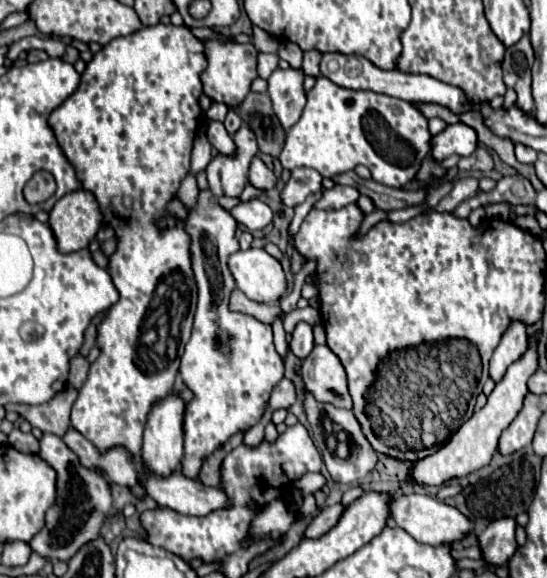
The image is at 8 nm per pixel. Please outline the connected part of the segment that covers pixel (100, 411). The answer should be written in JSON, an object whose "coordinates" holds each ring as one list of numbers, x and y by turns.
{"coordinates":[[158,23,156,27,142,27,140,31,114,39,112,43,108,43,106,47,102,47,102,51,98,51,94,55,94,59,88,63,84,75,82,75,82,83,76,89,76,93,72,97,68,97,52,115,50,115,50,127,56,133,58,143,62,145,66,157,72,161,72,165,76,167,78,179,82,181,82,187,90,193,94,193,94,197,100,203,100,209,104,213,104,223,108,227,116,229,118,235,118,249,116,253,110,257,110,275,114,285,120,291,120,301,116,305,112,305,108,309,108,319,98,327,98,347,102,349,100,357,90,365,90,373,86,383,82,385,78,399,72,407,72,427,76,427,86,439,92,439,92,443,96,443,96,447,100,447,100,451,108,451,108,447,114,447,116,443,128,447,128,451,140,451,142,447,142,431,144,431,144,419,148,415,148,411,152,409,152,403,156,399,162,399,164,395,170,393,174,379,178,375,178,367,180,367,180,359,184,353,184,345,190,339,190,331,192,331,192,319,194,319,194,309,196,309,196,281,192,275,192,267,190,267,190,259,188,259,188,235,184,235,184,225,182,221,174,221,166,215,166,203,170,201,170,197,178,191,180,181,188,175,190,171,190,149,192,149,192,141,198,133,198,117,202,113,200,105,198,105,198,97,202,95,202,83,200,83,200,71,204,71,206,67,206,59,204,59,204,45,200,43,200,39,196,39,190,29,186,25,176,27,176,25,162,25]]}

